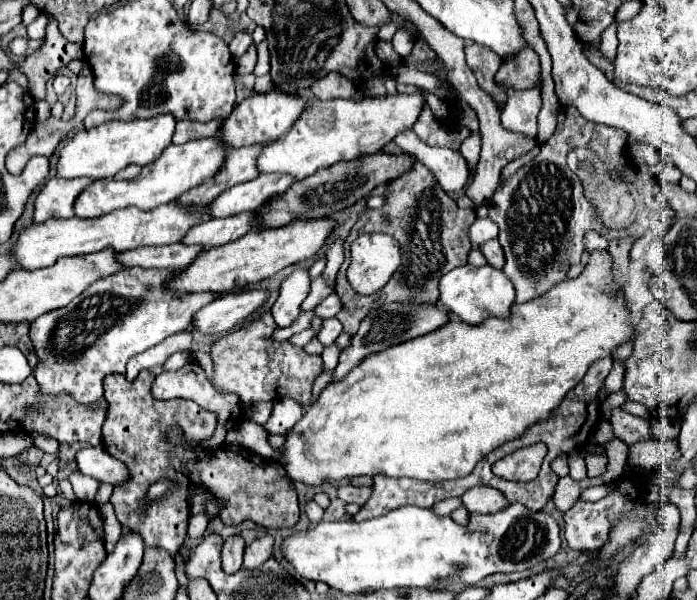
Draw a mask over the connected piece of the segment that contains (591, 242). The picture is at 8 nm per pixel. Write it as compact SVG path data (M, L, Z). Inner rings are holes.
M588 232L584 236L584 244L586 244L586 254L596 252L596 250L608 250L608 240L596 232Z

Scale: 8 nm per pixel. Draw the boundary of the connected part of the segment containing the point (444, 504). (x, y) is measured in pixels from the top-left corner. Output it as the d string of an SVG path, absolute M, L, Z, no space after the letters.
M450 498L450 500L442 500L440 504L436 504L436 508L432 508L436 514L442 514L442 516L446 516L446 514L450 514L452 510L456 510L456 508L460 508L462 506L462 500L460 498Z

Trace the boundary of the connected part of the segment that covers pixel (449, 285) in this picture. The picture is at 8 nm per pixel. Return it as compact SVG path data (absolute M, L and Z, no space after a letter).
M466 264L466 266L460 266L460 268L444 274L440 278L438 290L440 290L440 302L452 314L456 314L462 322L474 324L474 326L484 322L486 318L492 318L492 316L506 320L510 316L510 308L514 304L512 282L504 276L502 270L496 270L488 264L480 266L480 268L474 268L474 266Z

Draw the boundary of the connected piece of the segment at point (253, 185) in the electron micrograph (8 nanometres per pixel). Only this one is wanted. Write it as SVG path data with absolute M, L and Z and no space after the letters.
M258 176L252 182L232 186L210 204L210 216L226 218L242 212L254 212L260 204L272 200L272 196L286 192L294 182L296 180L292 180L292 176Z

